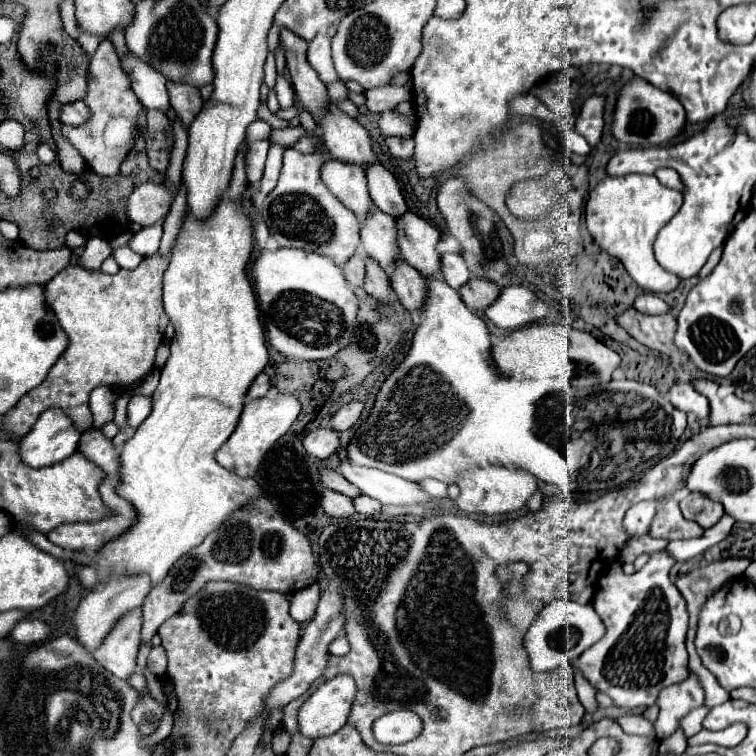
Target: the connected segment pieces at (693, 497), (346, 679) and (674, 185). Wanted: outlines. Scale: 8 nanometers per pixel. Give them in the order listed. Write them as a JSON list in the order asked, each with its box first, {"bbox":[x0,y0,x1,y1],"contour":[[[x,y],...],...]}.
[{"bbox":[681,493,725,529],"contour":[[[691,493],[689,499],[683,499],[681,511],[685,517],[699,523],[703,529],[713,527],[721,519],[721,515],[725,513],[721,503],[715,503],[715,501],[707,499],[705,495],[699,495],[699,493]]]},{"bbox":[299,675,355,739],"contour":[[[337,675],[325,681],[299,709],[299,731],[317,739],[339,731],[347,723],[355,699],[355,681],[351,675]]]},{"bbox":[659,169,685,191],"contour":[[[659,169],[659,181],[665,185],[665,187],[671,187],[671,189],[677,189],[677,191],[685,191],[685,185],[681,181],[681,175],[675,171],[675,169]]]}]

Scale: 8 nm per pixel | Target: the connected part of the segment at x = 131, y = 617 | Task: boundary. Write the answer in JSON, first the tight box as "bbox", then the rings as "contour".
{"bbox":[93,609,141,679],"contour":[[[141,609],[127,613],[93,653],[95,661],[119,679],[129,679],[137,671],[137,651],[141,643]]]}

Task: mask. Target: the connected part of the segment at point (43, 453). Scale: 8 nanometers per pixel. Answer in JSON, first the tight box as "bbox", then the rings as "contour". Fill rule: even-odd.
{"bbox":[19,409,81,467],"contour":[[[47,409],[21,439],[19,453],[31,467],[55,465],[77,451],[79,437],[81,433],[61,409]]]}

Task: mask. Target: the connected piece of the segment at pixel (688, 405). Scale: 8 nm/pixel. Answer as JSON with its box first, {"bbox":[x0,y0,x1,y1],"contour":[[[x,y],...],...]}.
{"bbox":[671,383,709,417],"contour":[[[679,383],[671,389],[671,403],[685,413],[695,413],[697,417],[709,415],[709,401],[689,383]]]}

